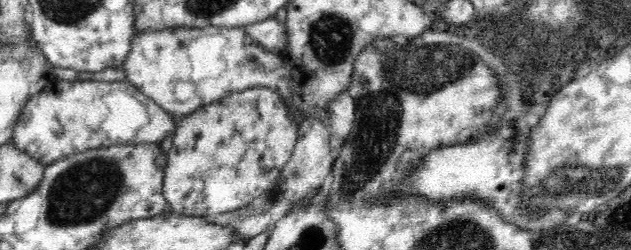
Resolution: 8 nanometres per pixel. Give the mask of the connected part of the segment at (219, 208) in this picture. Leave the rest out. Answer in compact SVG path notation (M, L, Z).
M254 86L232 93L185 116L181 123L177 123L172 148L167 153L162 188L168 209L177 215L215 219L221 213L249 205L274 187L284 165L291 159L299 126L289 116L288 101L283 102L281 95L267 86Z

